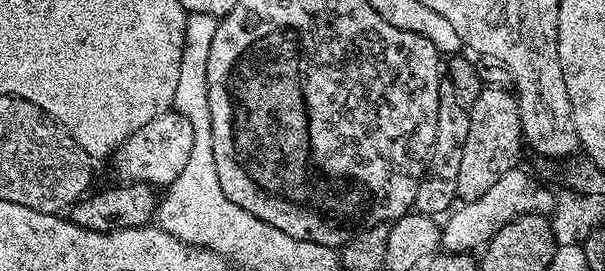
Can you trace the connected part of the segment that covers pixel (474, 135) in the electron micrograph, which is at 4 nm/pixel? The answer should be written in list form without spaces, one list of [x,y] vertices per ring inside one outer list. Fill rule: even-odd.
[[[483,87],[480,98],[468,109],[468,138],[464,138],[464,154],[460,154],[460,174],[454,183],[463,201],[480,198],[504,174],[519,167],[518,159],[524,149],[522,123],[518,113],[518,98],[510,88]]]

